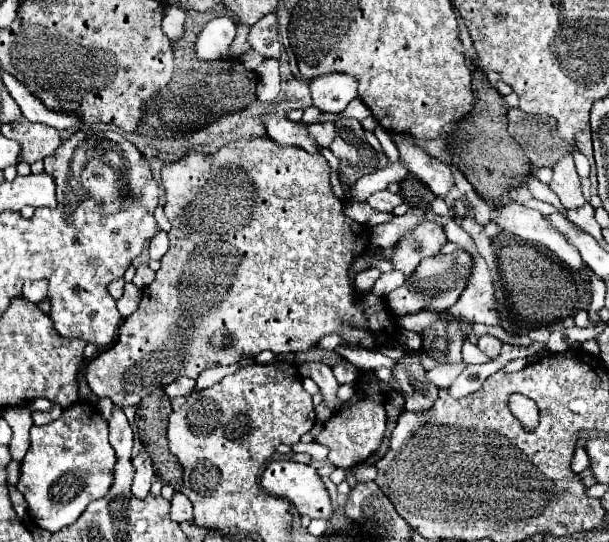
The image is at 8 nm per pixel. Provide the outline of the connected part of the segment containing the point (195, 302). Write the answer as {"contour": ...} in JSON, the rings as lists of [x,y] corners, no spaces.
{"contour":[[[267,136],[241,138],[223,146],[215,154],[191,152],[175,162],[165,164],[161,170],[161,180],[165,188],[165,216],[171,222],[171,230],[169,230],[171,246],[169,246],[169,252],[161,258],[161,268],[157,270],[155,280],[147,288],[143,288],[143,298],[139,308],[131,316],[127,316],[125,322],[121,324],[117,342],[89,362],[85,378],[93,394],[97,394],[99,398],[107,396],[113,400],[113,404],[121,408],[137,406],[155,388],[163,388],[181,376],[195,380],[207,368],[221,366],[221,364],[237,364],[245,356],[255,358],[263,350],[271,350],[275,356],[287,354],[287,352],[305,352],[305,350],[311,350],[327,334],[339,334],[341,336],[339,346],[351,348],[351,350],[379,350],[381,346],[397,340],[397,324],[393,320],[391,310],[387,310],[383,296],[377,296],[373,290],[367,290],[367,292],[357,290],[355,280],[349,276],[353,262],[361,258],[369,248],[367,240],[371,238],[371,230],[365,224],[359,224],[349,216],[345,216],[343,212],[345,202],[337,198],[333,192],[331,166],[321,152],[309,154],[297,146],[279,146],[277,142],[271,142],[271,138]]]}

